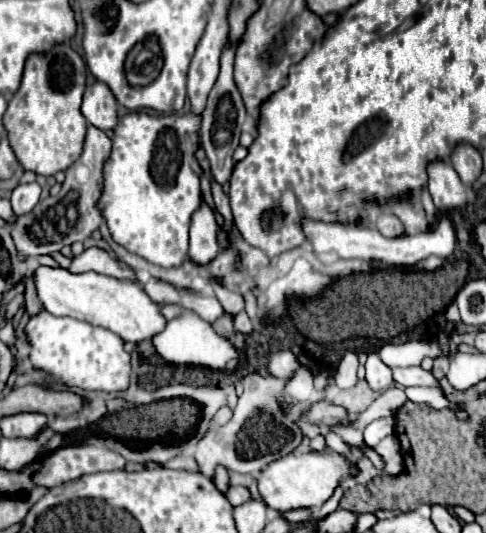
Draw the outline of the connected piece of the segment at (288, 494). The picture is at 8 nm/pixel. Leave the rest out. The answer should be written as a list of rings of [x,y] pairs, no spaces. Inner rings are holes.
[[[326,448],[324,452],[294,452],[270,462],[262,470],[262,476],[258,478],[258,490],[266,506],[276,512],[294,508],[318,508],[334,494],[338,486],[342,486],[344,480],[354,478],[358,472],[360,470],[356,468],[356,462],[352,462],[348,456],[332,452],[330,448]]]

